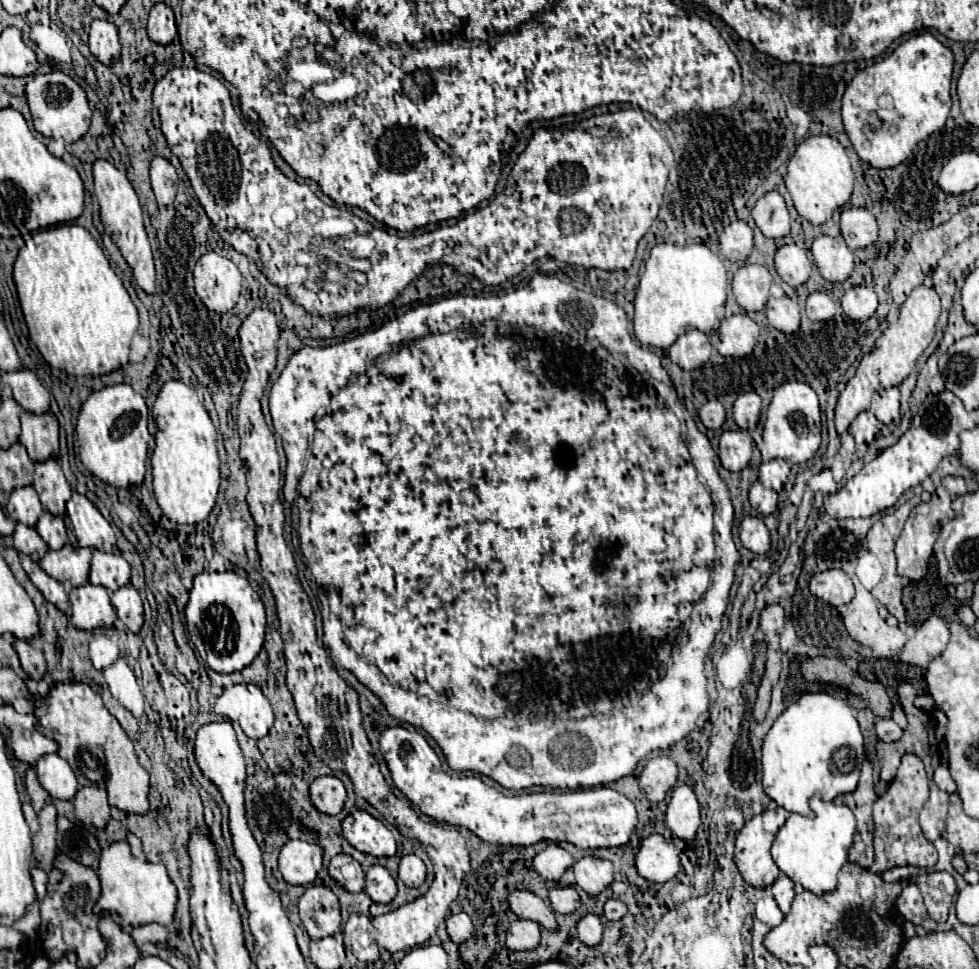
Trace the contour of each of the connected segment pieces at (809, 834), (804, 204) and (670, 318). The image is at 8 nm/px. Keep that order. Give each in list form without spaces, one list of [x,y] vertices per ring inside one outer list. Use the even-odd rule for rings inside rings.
[[[819,798],[811,800],[811,808],[815,818],[805,818],[801,814],[789,816],[773,840],[771,856],[783,874],[787,874],[795,884],[801,884],[805,890],[819,896],[833,892],[837,886],[837,872],[847,862],[847,854],[853,844],[855,816],[847,806],[823,802]]]
[[[811,136],[797,146],[793,158],[789,160],[785,184],[799,216],[809,220],[813,226],[821,226],[831,220],[837,208],[849,202],[853,192],[853,178],[855,176],[845,148],[831,136]]]
[[[657,244],[641,276],[635,296],[635,336],[641,344],[667,350],[687,326],[701,332],[711,332],[725,306],[727,272],[717,254],[701,244]]]

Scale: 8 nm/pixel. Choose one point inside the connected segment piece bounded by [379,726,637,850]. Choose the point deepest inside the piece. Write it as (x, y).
(597, 817)

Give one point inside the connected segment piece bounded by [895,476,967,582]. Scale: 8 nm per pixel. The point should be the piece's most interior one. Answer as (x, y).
(914, 548)

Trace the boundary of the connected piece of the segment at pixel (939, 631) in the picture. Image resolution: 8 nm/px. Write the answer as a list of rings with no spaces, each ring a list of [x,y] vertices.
[[[931,616],[917,628],[915,636],[907,640],[901,652],[901,662],[927,668],[949,642],[949,626],[941,616]]]

